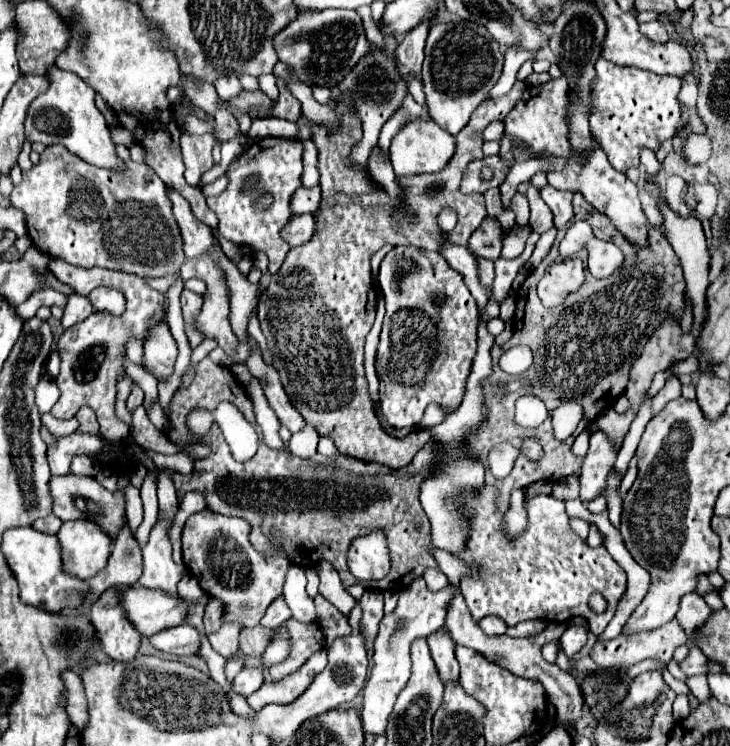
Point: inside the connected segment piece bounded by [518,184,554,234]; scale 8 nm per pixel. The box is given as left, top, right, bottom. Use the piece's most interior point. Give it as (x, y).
(541, 218)

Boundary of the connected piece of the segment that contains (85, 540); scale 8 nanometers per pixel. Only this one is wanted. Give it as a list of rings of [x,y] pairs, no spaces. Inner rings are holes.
[[[68,520],[58,530],[64,570],[88,580],[98,574],[112,552],[112,538],[88,520]]]

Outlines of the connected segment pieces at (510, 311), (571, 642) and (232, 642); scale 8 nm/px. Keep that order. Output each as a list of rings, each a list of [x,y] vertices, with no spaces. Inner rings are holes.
[[[508,296],[506,297],[502,304],[500,304],[500,318],[503,321],[510,320],[514,317],[514,312],[516,309],[516,298]]]
[[[568,626],[560,638],[568,658],[572,658],[586,644],[586,630],[582,626]]]
[[[226,622],[216,634],[210,634],[208,640],[218,654],[222,654],[224,658],[230,658],[230,654],[234,654],[238,650],[238,632],[240,630],[242,630],[240,622]]]

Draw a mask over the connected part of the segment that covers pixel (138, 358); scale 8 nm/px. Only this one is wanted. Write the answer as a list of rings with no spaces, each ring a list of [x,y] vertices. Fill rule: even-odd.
[[[130,338],[125,347],[128,358],[136,364],[142,364],[142,342],[138,338]]]

